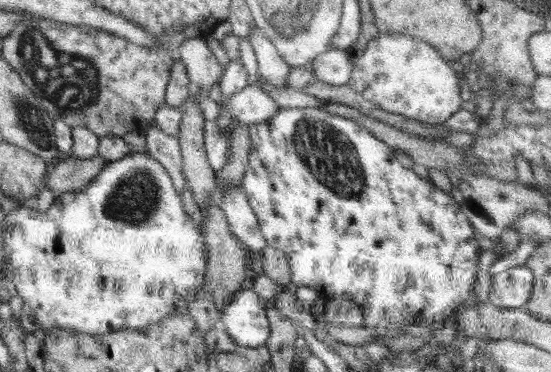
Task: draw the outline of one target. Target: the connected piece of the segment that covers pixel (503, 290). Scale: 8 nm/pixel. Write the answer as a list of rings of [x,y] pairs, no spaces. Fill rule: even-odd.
[[[525,265],[492,275],[489,303],[501,308],[524,307],[531,297],[534,279],[535,275]]]

